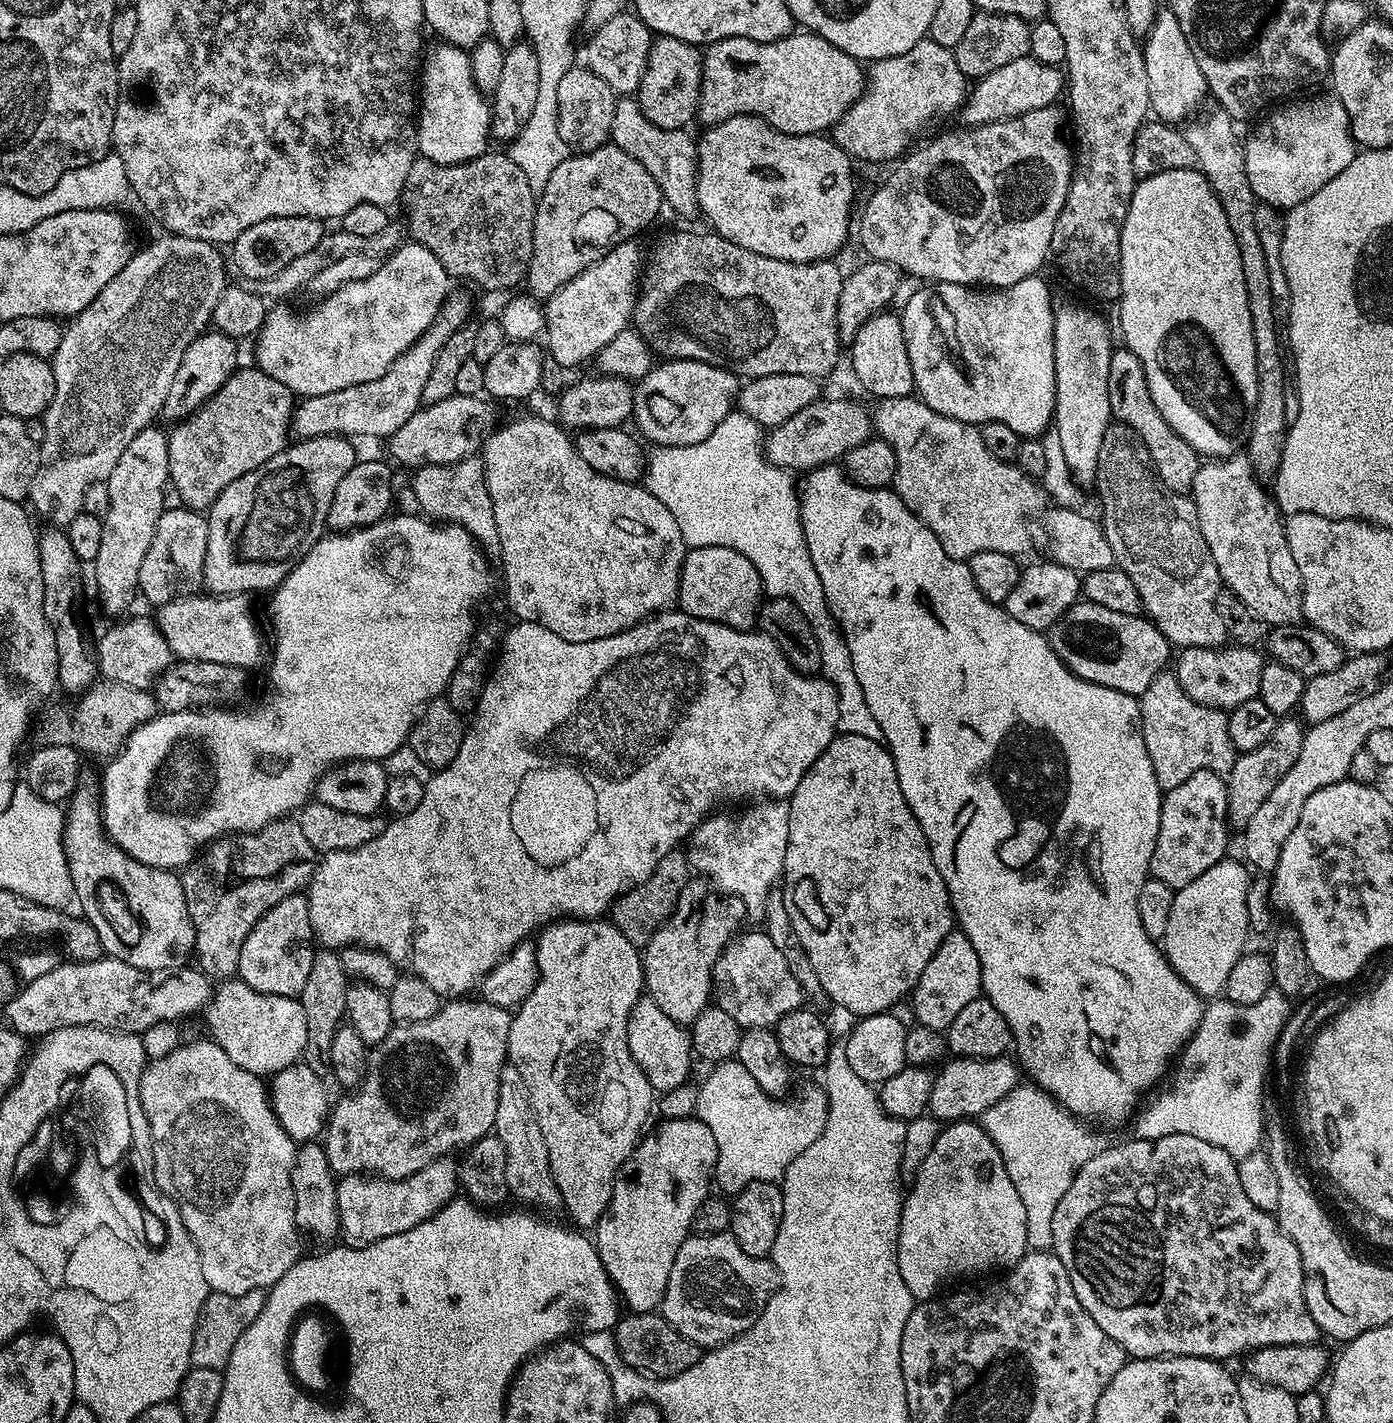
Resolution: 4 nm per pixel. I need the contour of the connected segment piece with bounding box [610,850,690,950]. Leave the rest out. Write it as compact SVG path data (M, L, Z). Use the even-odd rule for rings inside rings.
M680 850L668 852L666 858L662 858L662 862L658 862L658 866L654 866L654 874L650 874L650 878L640 881L640 884L634 886L630 891L623 892L610 905L611 923L615 924L618 930L622 930L622 934L626 934L626 942L630 942L637 950L643 949L644 945L650 942L650 938L654 938L654 934L671 918L672 912L676 909L678 898L684 887L688 885L689 879L690 865L687 855Z

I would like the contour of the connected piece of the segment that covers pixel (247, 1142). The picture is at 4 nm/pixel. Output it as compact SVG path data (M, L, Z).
M211 1039L196 1040L193 1044L181 1043L166 1058L152 1060L145 1067L142 1078L138 1081L138 1096L140 1092L140 1108L148 1119L148 1132L152 1135L150 1147L154 1158L154 1178L156 1185L163 1192L171 1193L176 1197L176 1205L180 1211L182 1222L198 1250L198 1258L202 1262L202 1278L206 1278L209 1289L212 1292L221 1292L231 1296L241 1296L252 1290L268 1290L272 1285L279 1282L282 1274L290 1270L296 1261L301 1259L300 1252L301 1233L296 1226L294 1218L294 1190L292 1189L292 1167L296 1157L297 1141L286 1134L286 1130L278 1122L276 1111L272 1109L269 1089L266 1087L259 1075L250 1070L242 1070L238 1062L222 1046L218 1046Z

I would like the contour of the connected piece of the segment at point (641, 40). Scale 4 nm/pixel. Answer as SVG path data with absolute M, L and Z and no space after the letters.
M635 11L619 12L614 18L610 18L610 22L606 22L606 26L591 33L587 39L588 45L582 48L586 67L598 74L598 78L602 78L602 82L606 82L606 86L610 86L617 97L628 98L639 92L654 34L640 21Z

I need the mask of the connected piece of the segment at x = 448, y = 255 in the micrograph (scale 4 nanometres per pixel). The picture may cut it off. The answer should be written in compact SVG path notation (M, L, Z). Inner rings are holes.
M486 150L478 158L467 160L461 164L439 164L433 160L417 158L414 166L410 166L410 174L406 174L404 183L404 192L402 195L402 205L404 212L408 215L408 224L406 223L406 232L415 243L426 246L438 262L447 270L449 277L460 280L469 280L472 284L477 284L484 292L504 292L507 288L512 288L516 283L523 281L528 274L528 263L534 250L534 214L536 213L537 193L533 192L530 182L526 182L526 174L522 174L522 169L518 167L518 162L512 160L507 151L492 152Z

